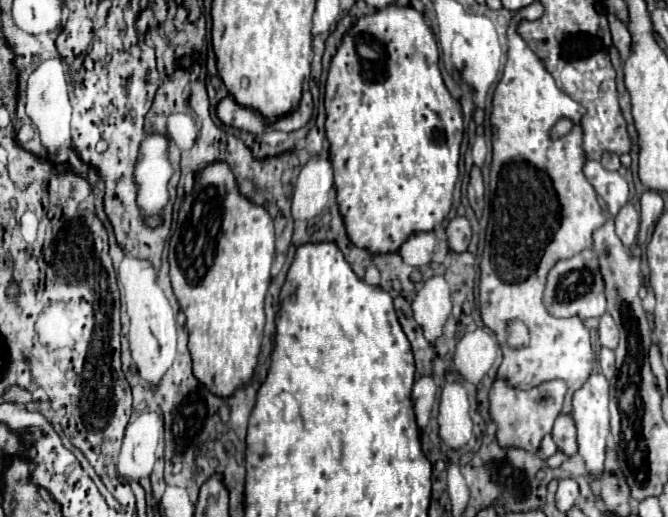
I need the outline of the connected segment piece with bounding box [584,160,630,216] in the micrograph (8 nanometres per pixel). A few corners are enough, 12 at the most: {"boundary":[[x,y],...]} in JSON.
{"boundary":[[588,160],[584,174],[614,216],[628,202],[628,182]]}

